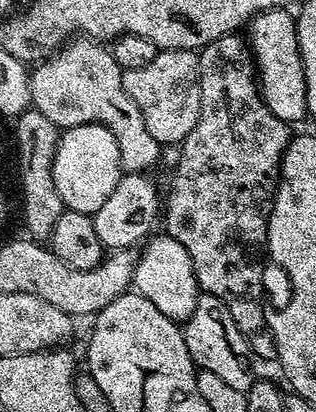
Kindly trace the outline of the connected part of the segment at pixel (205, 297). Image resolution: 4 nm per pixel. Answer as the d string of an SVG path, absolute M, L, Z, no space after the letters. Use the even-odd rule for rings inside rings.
M200 293L197 308L193 308L193 316L182 323L185 348L189 348L189 356L194 360L196 367L205 372L214 372L220 380L225 380L232 388L248 391L255 381L257 374L251 367L253 355L246 336L237 328L233 316L229 316L229 308L217 300L217 296Z

